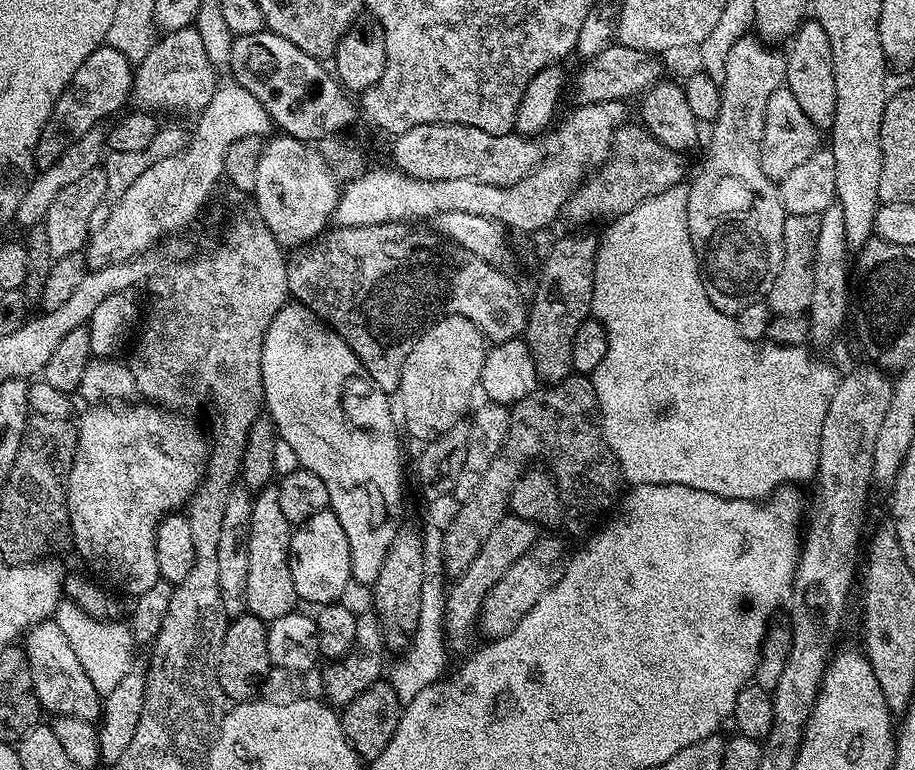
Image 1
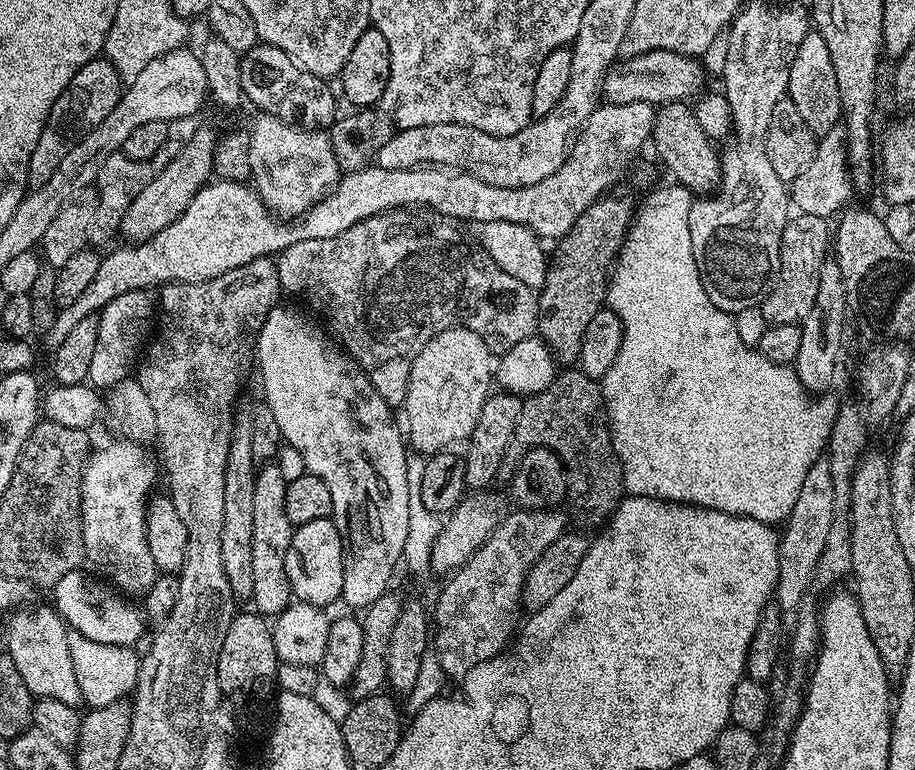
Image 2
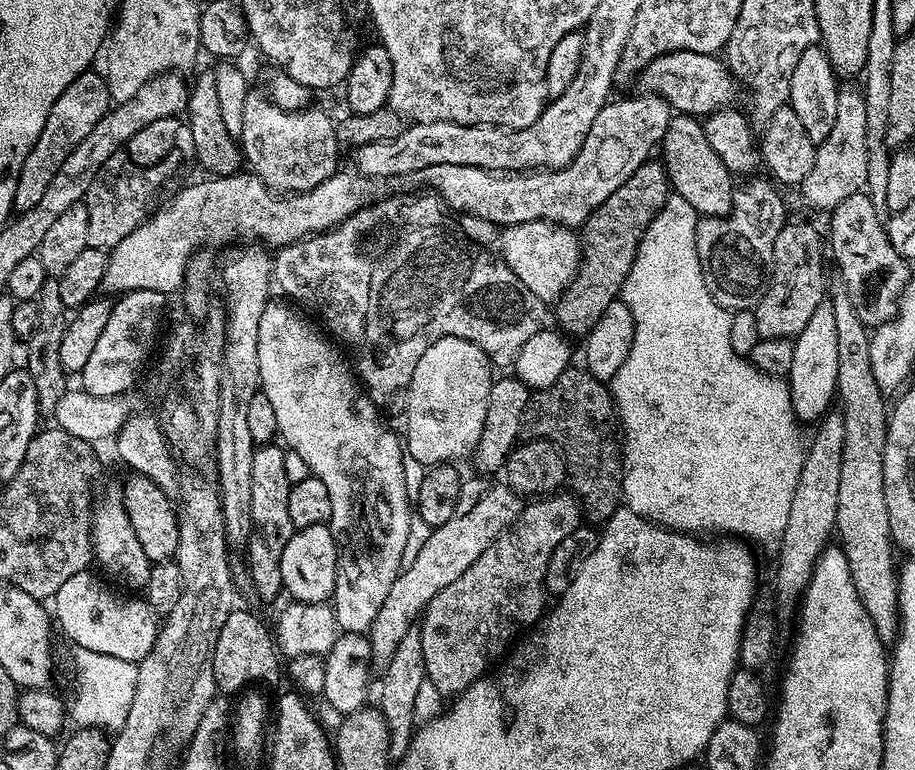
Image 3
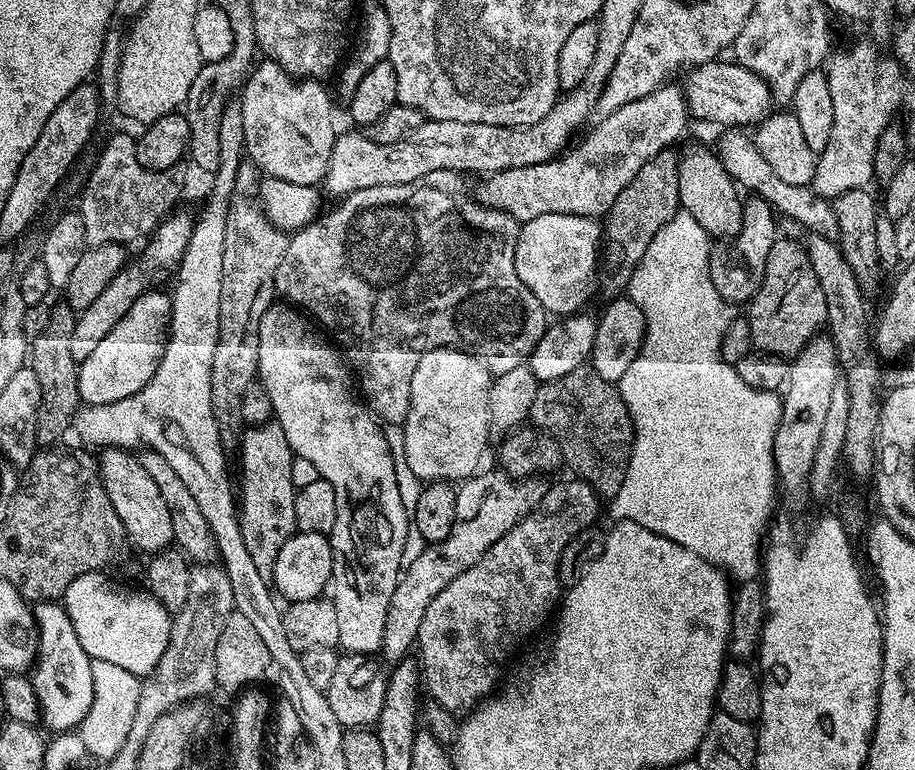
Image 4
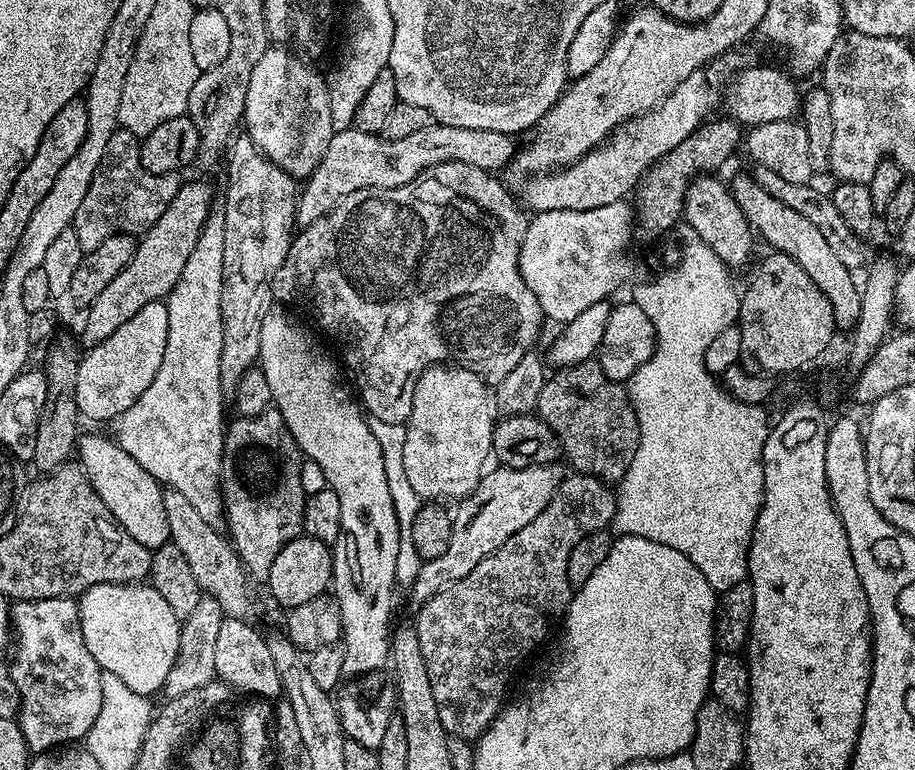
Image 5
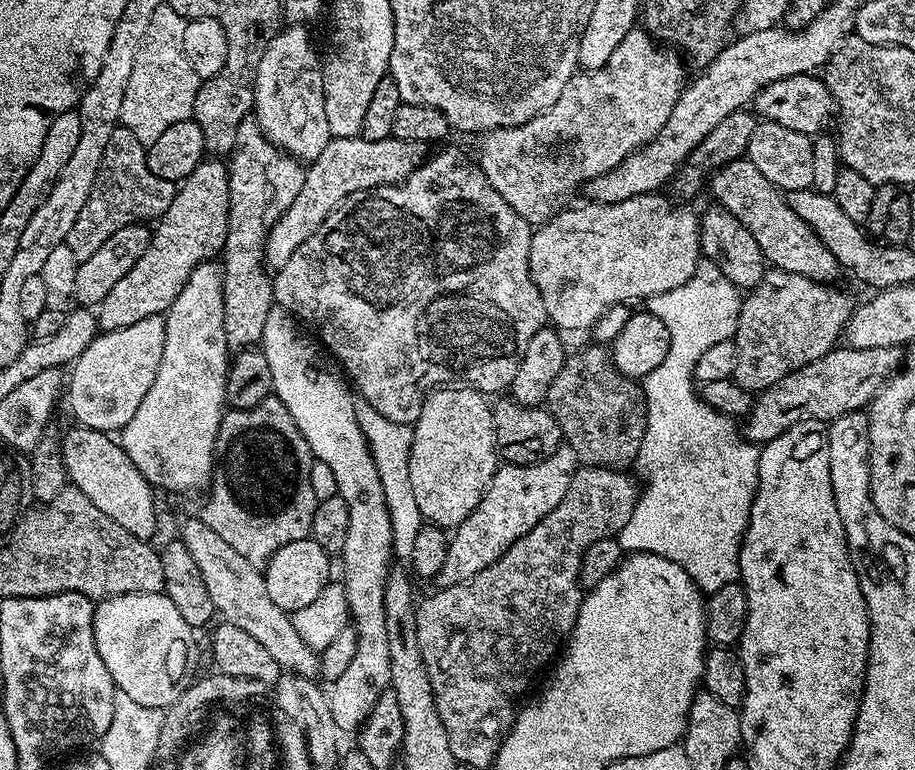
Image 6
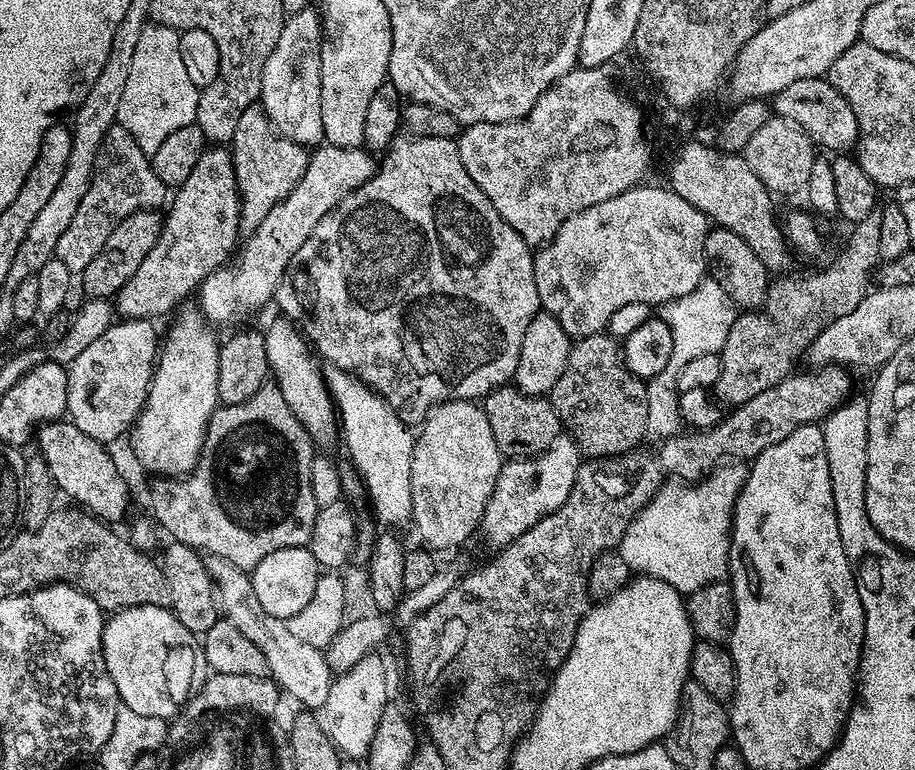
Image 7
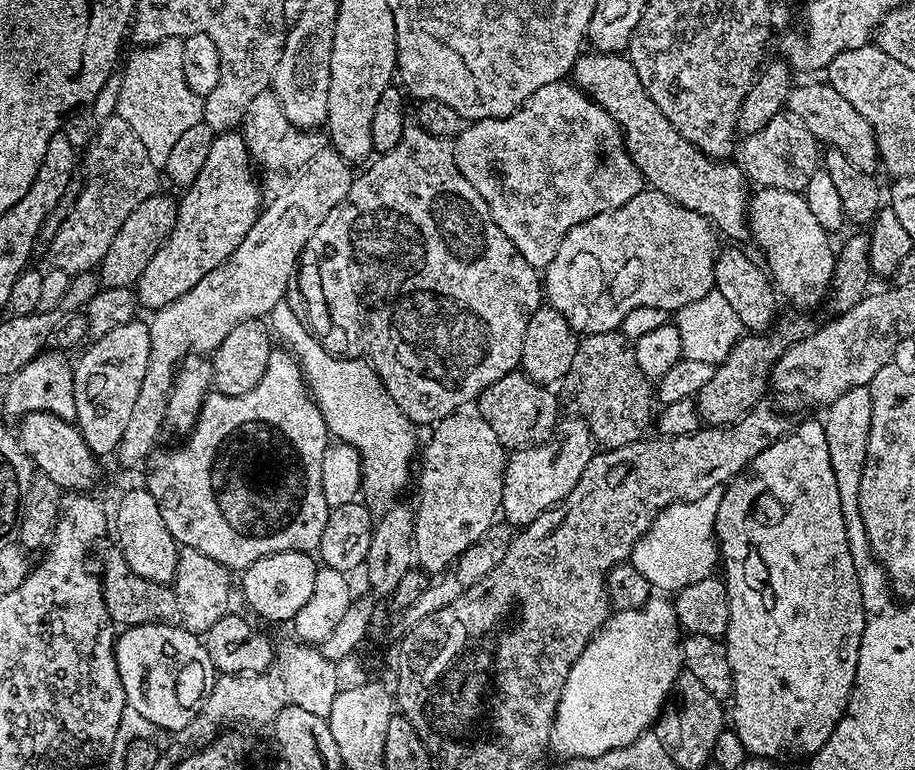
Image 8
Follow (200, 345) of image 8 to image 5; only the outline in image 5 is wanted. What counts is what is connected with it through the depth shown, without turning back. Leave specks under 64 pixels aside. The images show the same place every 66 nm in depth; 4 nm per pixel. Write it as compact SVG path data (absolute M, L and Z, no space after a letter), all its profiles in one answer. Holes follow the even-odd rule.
M432 123L426 130L418 130L406 138L385 140L383 135L363 132L355 126L333 132L326 154L312 175L303 181L296 202L297 225L318 222L334 205L345 200L350 194L367 188L397 188L418 178L430 166L442 162L466 162L470 166L497 170L511 165L518 151L513 137L507 132L494 130L470 130L462 126L446 126Z

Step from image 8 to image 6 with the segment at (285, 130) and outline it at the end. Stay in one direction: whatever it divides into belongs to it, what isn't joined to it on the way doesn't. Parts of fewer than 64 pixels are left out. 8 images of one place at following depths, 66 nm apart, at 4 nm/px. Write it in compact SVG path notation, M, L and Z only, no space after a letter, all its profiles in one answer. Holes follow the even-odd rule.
M252 114L244 119L242 126L238 126L238 135L234 137L234 146L226 157L226 163L230 202L222 253L224 329L229 349L239 350L260 344L266 314L270 314L274 303L272 280L266 271L264 243L268 241L270 230L290 208L290 202L298 198L306 168L296 157L269 142Z

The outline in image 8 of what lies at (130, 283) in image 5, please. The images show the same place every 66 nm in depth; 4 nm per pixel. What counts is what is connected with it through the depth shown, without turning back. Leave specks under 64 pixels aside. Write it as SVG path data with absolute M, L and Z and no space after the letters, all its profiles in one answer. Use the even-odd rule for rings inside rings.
M239 131L222 132L213 138L213 145L210 146L210 154L207 155L206 162L202 165L202 170L198 171L198 176L188 188L183 189L176 205L176 225L174 230L170 230L170 238L162 242L158 254L150 258L146 270L136 280L134 291L141 309L149 308L155 310L182 298L186 290L194 290L210 270L218 270L242 246L242 238L250 234L250 226L259 218L262 211L262 200L260 204L260 192L262 184L254 171L251 154L246 150L246 142Z

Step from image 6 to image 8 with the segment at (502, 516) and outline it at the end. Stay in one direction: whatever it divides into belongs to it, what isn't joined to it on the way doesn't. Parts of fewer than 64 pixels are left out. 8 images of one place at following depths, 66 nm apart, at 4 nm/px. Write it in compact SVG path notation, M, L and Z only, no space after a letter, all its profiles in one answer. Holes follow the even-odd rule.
M572 418L568 424L568 436L551 442L536 444L533 448L521 448L507 457L502 486L502 516L509 525L523 526L537 520L543 512L549 512L574 490L582 478L582 470L594 454L594 441L586 422Z

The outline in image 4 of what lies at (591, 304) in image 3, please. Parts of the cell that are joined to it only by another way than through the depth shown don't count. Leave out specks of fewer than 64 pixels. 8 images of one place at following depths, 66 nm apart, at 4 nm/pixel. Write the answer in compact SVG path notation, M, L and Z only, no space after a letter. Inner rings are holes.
M675 147L664 148L655 154L631 179L630 184L618 194L612 207L606 213L602 224L602 271L598 276L598 288L608 294L620 294L628 287L628 280L634 274L638 262L642 262L642 254L646 254L646 246L654 242L654 234L674 218L676 212L681 211L678 198L678 162L680 157Z

